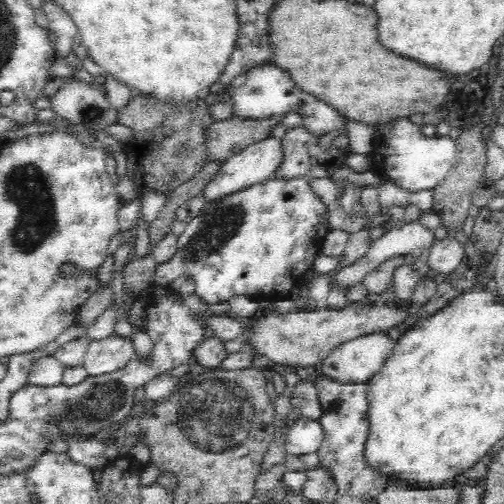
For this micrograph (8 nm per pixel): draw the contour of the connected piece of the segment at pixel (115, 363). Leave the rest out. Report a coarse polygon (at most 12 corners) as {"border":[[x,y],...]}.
{"border":[[114,333],[90,342],[82,366],[101,377],[127,366],[132,340]]}

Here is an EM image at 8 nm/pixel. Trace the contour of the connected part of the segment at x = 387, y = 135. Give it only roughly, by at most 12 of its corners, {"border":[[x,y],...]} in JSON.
{"border":[[392,120],[372,165],[414,193],[448,175],[455,140]]}

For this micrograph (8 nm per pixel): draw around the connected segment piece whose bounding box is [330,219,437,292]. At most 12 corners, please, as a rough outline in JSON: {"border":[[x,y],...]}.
{"border":[[418,219],[380,238],[330,282],[346,292],[385,260],[425,260],[436,240]]}

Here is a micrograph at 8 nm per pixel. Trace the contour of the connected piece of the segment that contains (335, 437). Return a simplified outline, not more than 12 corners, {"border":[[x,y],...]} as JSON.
{"border":[[319,374],[317,451],[338,495],[368,502],[389,482],[362,458],[366,384]]}

